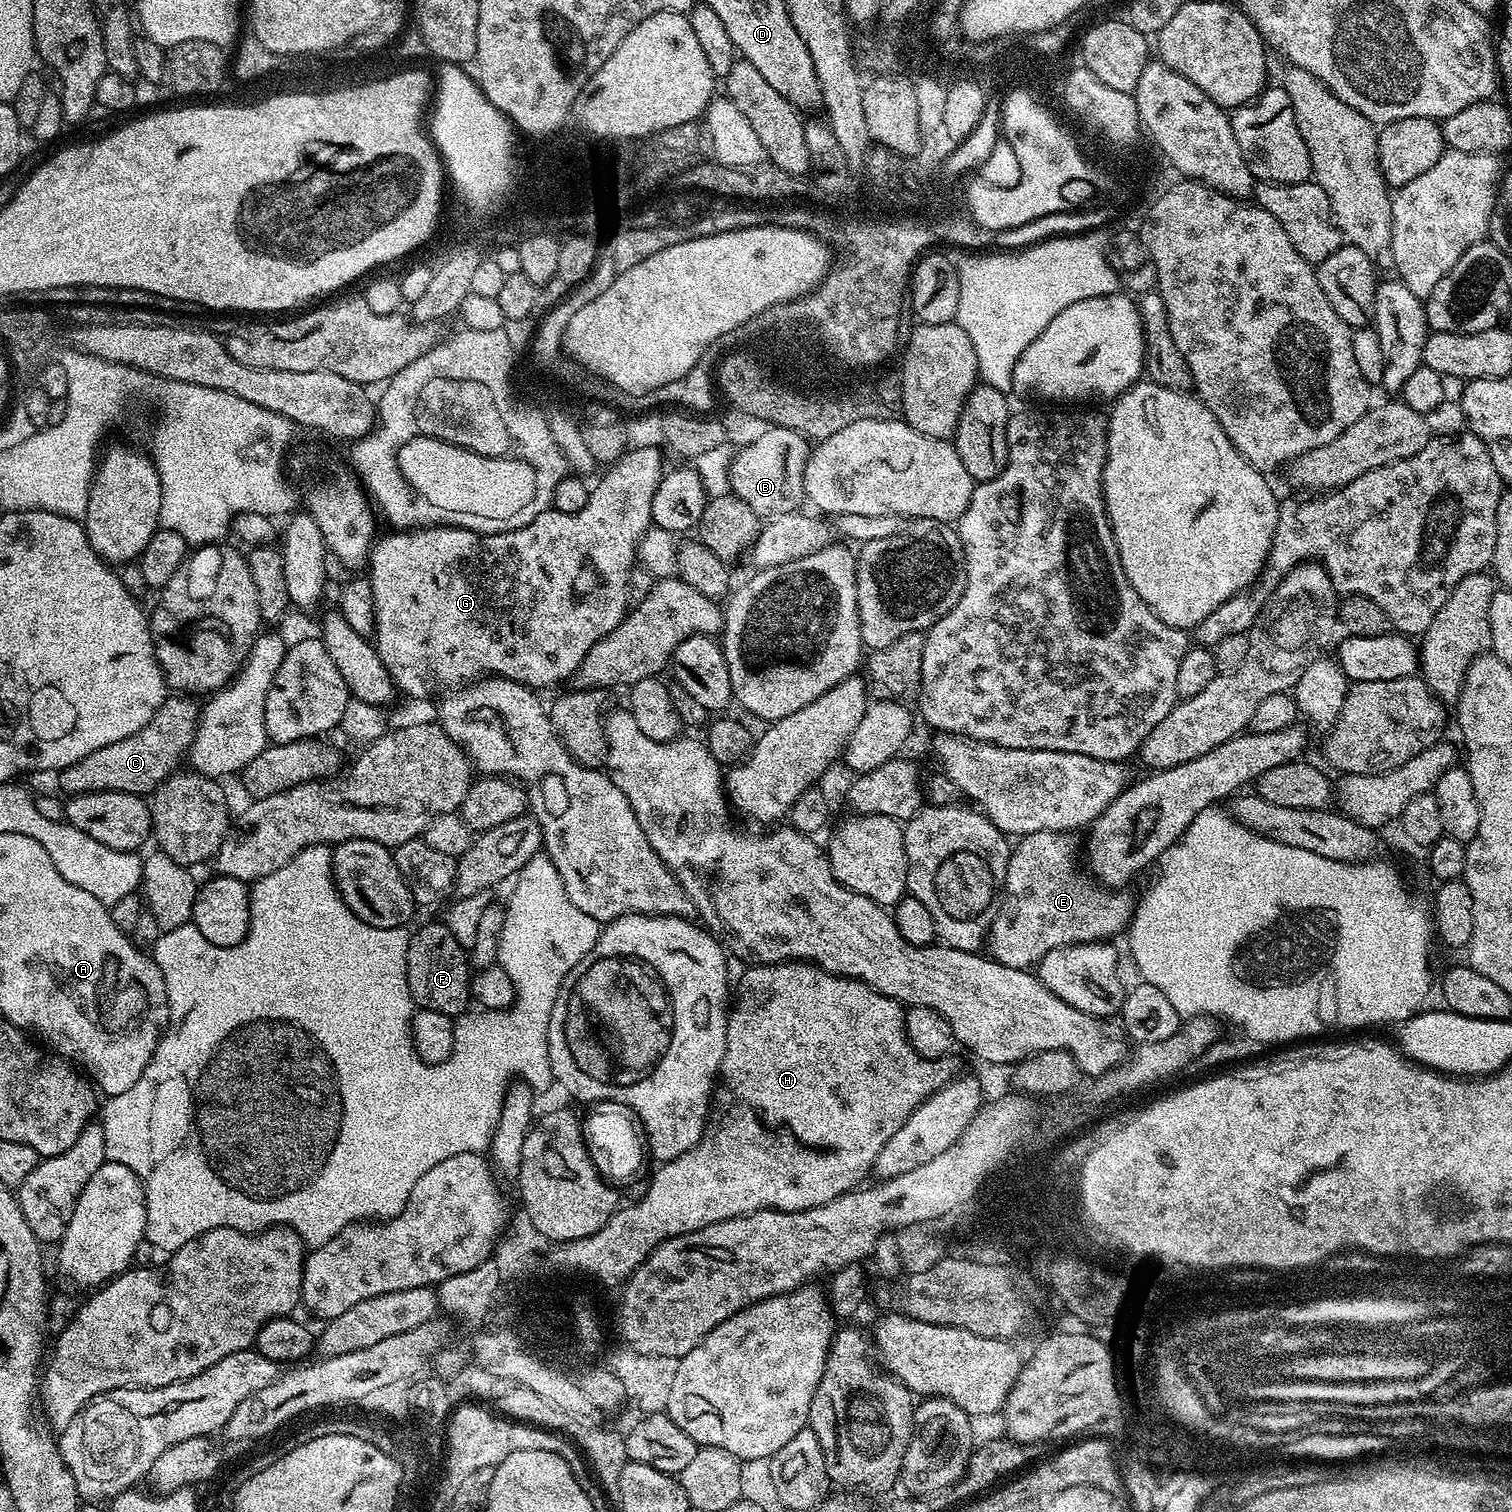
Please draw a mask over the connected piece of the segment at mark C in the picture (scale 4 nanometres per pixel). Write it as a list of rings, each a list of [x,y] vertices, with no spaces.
[[[188,694],[165,695],[164,704],[154,714],[154,718],[150,718],[150,722],[146,722],[146,726],[142,726],[142,730],[138,730],[110,746],[102,746],[102,750],[94,750],[94,754],[86,754],[86,758],[82,758],[63,769],[59,773],[61,786],[72,796],[80,796],[83,792],[125,792],[126,794],[147,797],[155,792],[156,787],[167,776],[172,775],[181,767],[180,759],[183,756],[185,759],[189,755],[196,737],[196,723],[200,721],[202,711],[201,705],[199,703],[196,705],[192,700],[195,699]]]

